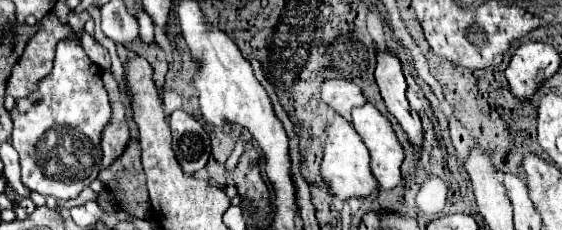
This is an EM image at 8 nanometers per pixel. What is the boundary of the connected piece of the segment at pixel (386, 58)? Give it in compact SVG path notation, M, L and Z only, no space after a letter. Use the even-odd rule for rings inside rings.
M378 52L378 66L376 66L376 82L380 86L380 94L388 112L398 120L402 130L408 136L408 142L416 156L422 154L422 120L410 108L404 92L406 92L406 78L402 74L400 60L394 54Z

